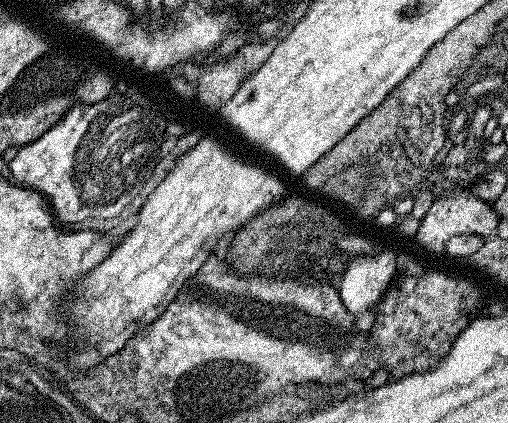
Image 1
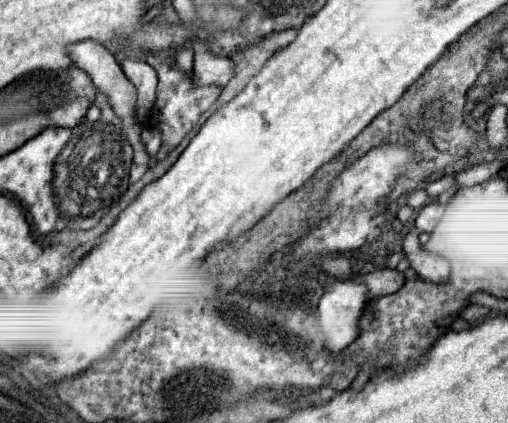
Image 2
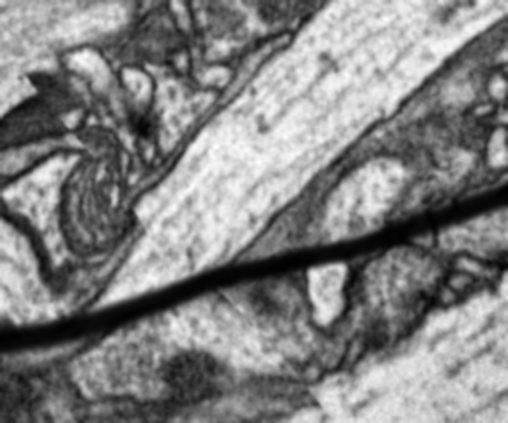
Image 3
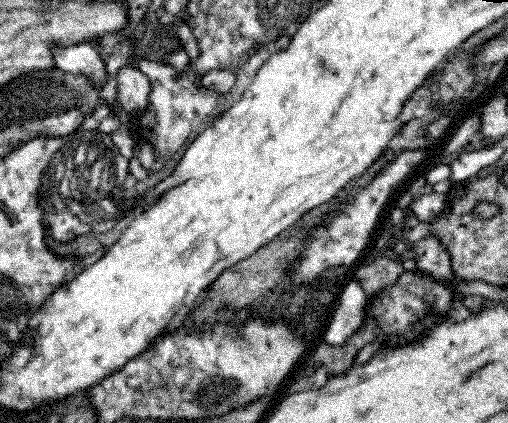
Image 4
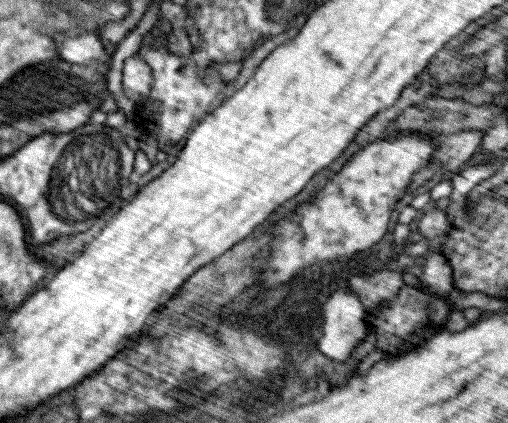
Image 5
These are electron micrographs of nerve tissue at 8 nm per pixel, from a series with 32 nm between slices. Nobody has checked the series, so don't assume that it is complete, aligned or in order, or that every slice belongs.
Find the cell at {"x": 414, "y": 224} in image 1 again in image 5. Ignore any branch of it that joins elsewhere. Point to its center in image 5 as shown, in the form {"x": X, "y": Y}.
{"x": 435, "y": 225}

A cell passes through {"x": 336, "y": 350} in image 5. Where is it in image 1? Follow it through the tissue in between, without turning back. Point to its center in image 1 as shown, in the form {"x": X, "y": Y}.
{"x": 367, "y": 278}

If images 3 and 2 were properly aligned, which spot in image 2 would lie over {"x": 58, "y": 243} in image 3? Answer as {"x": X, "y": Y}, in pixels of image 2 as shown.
{"x": 45, "y": 213}

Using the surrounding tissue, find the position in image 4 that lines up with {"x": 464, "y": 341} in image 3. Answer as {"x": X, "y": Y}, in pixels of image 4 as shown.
{"x": 478, "y": 350}

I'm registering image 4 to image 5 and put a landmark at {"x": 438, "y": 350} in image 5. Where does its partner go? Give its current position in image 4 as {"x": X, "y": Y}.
{"x": 440, "y": 339}

